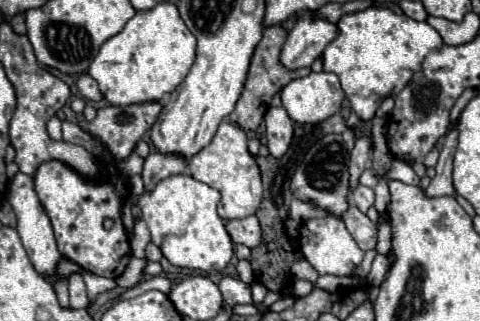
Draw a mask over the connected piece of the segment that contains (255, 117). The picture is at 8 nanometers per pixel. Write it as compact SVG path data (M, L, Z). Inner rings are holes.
M281 25L265 27L263 39L255 47L255 53L253 53L253 59L251 59L251 67L249 67L249 77L247 77L245 89L243 89L243 93L241 93L237 105L235 105L235 111L229 115L229 119L235 125L239 125L243 129L257 129L261 119L265 117L265 111L267 111L273 95L279 93L291 79L297 79L297 77L303 77L303 75L311 73L309 67L301 67L297 71L291 71L291 69L285 69L285 65L281 65L279 53L281 53L281 47L283 47L285 39L287 39L287 29L283 29Z

